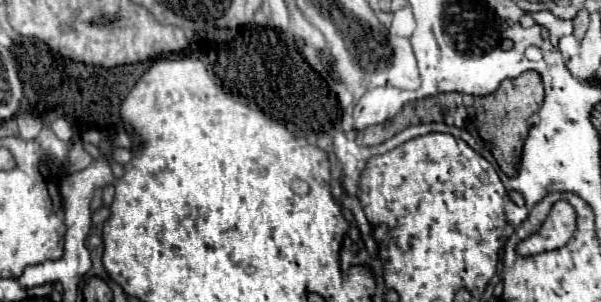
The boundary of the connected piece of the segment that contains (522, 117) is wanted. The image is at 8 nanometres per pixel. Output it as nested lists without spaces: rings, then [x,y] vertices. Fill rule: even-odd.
[[[526,71],[516,79],[502,81],[498,91],[494,91],[488,97],[464,95],[464,103],[468,103],[468,118],[470,119],[468,123],[473,123],[480,137],[490,147],[500,169],[508,177],[514,177],[518,173],[522,145],[528,135],[528,117],[540,109],[542,101],[544,101],[544,87],[536,71]]]

